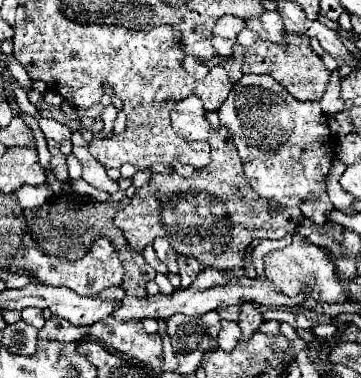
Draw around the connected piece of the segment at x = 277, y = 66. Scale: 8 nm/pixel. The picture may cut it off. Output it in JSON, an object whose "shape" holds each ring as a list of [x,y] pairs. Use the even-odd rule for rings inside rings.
{"shape":[[[285,33],[280,44],[257,40],[253,46],[243,50],[243,58],[243,74],[269,74],[301,102],[321,100],[321,90],[325,90],[329,82],[329,72],[320,57],[312,51],[307,36]]]}

